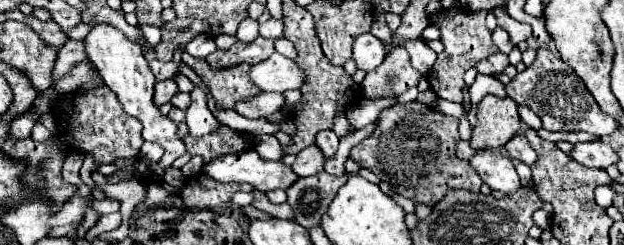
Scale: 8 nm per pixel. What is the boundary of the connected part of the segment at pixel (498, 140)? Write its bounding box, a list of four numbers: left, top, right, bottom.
[470,96,520,150]

